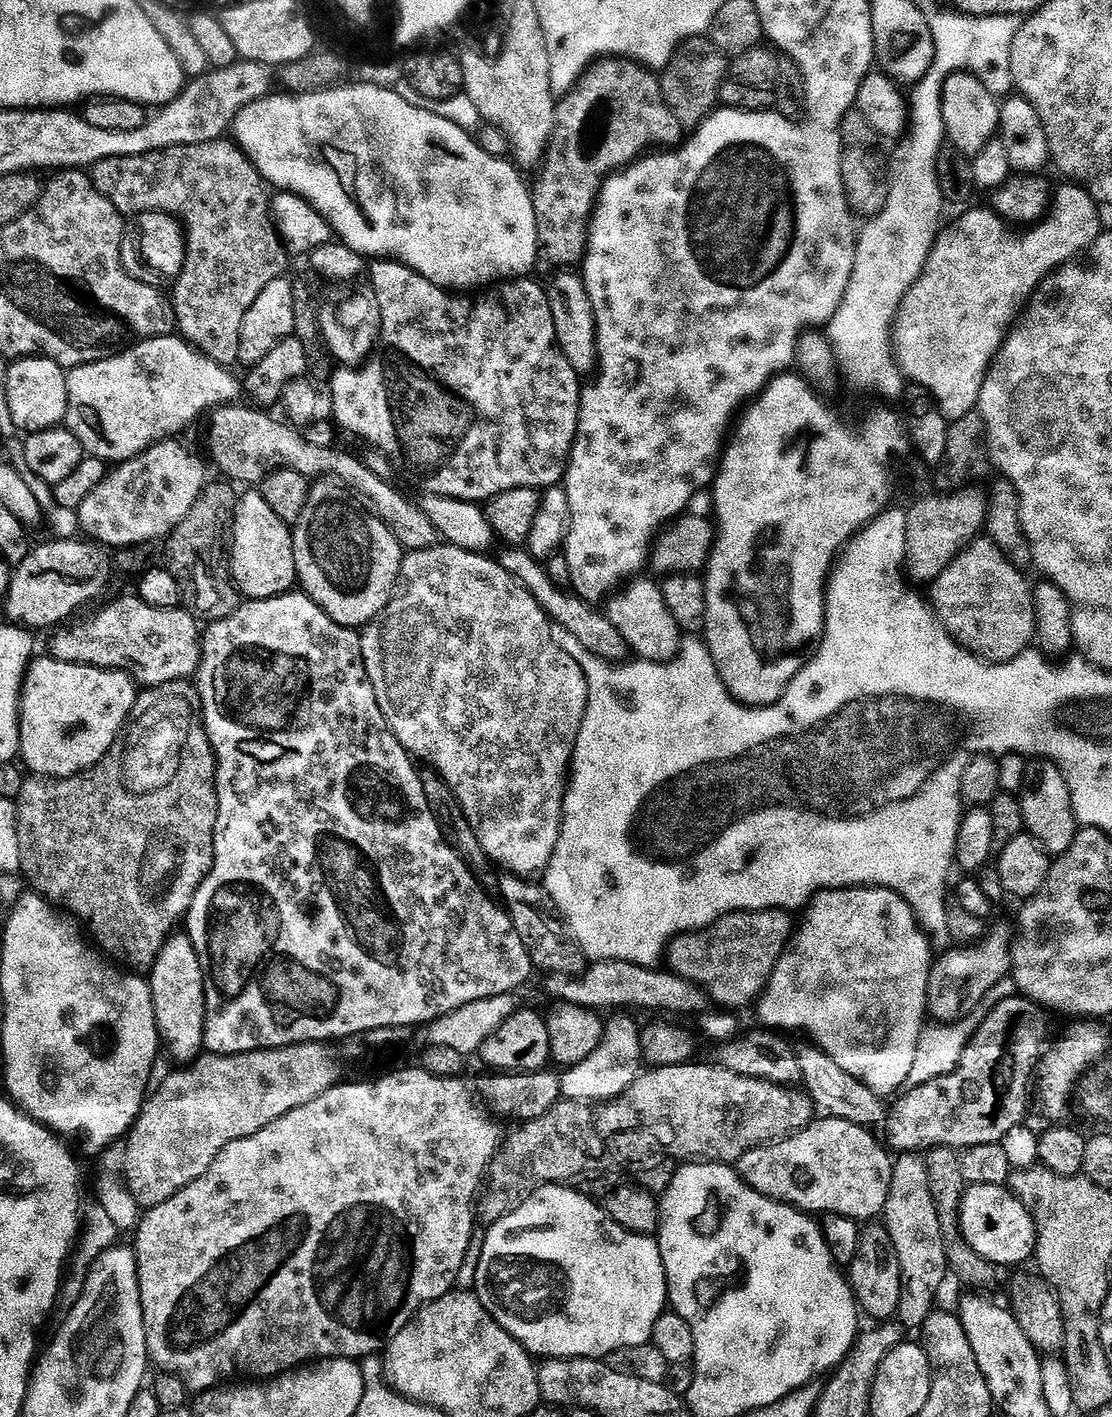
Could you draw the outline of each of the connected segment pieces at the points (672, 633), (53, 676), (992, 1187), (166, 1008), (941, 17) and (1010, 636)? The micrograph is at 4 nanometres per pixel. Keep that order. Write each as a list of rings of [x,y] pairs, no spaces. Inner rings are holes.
[[[650,580],[633,581],[632,586],[628,587],[608,601],[608,608],[604,610],[605,615],[617,632],[628,643],[629,649],[639,659],[653,660],[656,663],[667,663],[678,653],[682,646],[680,635],[681,629],[676,619],[669,612],[665,604],[663,595],[659,592],[658,584]]]
[[[53,658],[29,663],[19,701],[19,759],[29,773],[45,778],[77,775],[109,743],[108,731],[124,712],[125,673],[111,668],[68,664]]]
[[[973,1184],[958,1200],[958,1227],[964,1241],[989,1265],[1020,1264],[1033,1255],[1036,1228],[1026,1206],[998,1184]]]
[[[173,946],[165,947],[164,951],[152,961],[150,973],[152,977],[148,980],[148,988],[152,991],[152,1016],[156,1019],[156,1024],[160,1027],[160,1032],[164,1035],[164,1040],[168,1043],[168,1048],[172,1051],[172,1056],[180,1062],[191,1062],[196,1059],[202,1048],[202,1032],[198,1027],[198,1012],[196,1016],[196,1000],[198,1004],[198,988],[192,985],[192,976],[188,973],[188,968],[184,965],[184,960],[180,957],[180,952]]]
[[[940,12],[929,17],[933,58],[940,58],[940,40],[942,40],[942,52],[944,56],[950,56],[948,58],[950,70],[946,70],[948,77],[960,71],[966,71],[977,76],[993,95],[1007,95],[1014,86],[1010,70],[1010,50],[1020,25],[1019,21],[1013,15],[972,17],[967,14],[954,14]],[[946,42],[949,46],[944,46]]]
[[[980,538],[965,548],[947,568],[943,568],[939,576],[935,577],[940,581],[940,588],[936,588],[936,608],[940,608],[944,624],[960,632],[960,640],[964,640],[964,645],[972,644],[973,654],[992,662],[1013,660],[1034,640],[1034,608],[1032,612],[1028,580],[1004,556],[1008,557],[1005,549],[994,546],[988,538]]]

